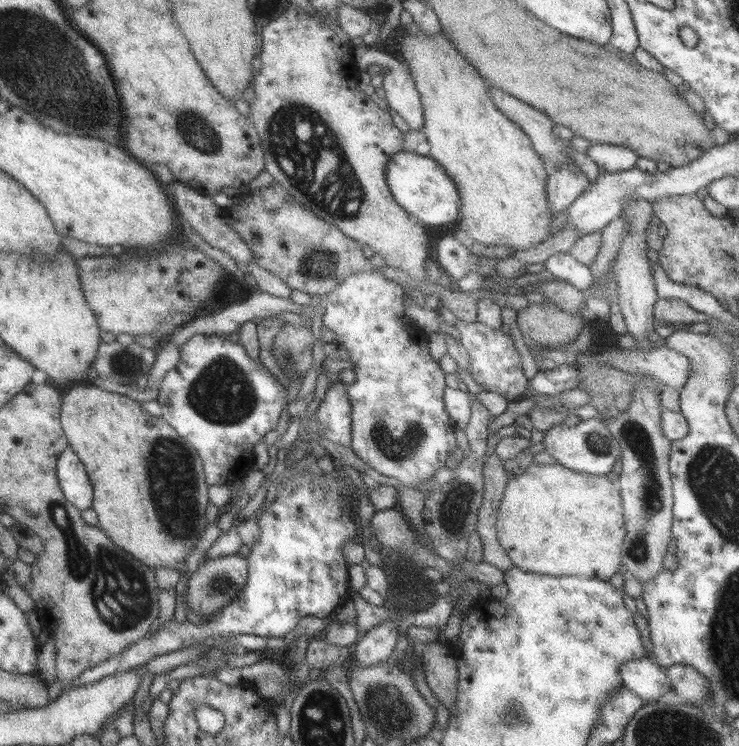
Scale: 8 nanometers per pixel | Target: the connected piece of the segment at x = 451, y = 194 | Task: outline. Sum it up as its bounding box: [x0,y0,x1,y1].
[386,151,461,226]

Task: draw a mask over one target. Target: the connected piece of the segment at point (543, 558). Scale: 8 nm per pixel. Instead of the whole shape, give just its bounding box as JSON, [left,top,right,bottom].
[497,464,627,581]

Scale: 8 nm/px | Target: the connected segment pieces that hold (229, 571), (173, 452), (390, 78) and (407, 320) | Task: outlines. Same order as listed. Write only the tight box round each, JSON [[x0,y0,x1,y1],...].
[[187,553,249,620],[60,382,210,570],[352,44,424,130],[323,272,457,489]]

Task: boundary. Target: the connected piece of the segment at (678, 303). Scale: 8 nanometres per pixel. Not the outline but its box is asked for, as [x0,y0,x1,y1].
[654,298,711,324]

